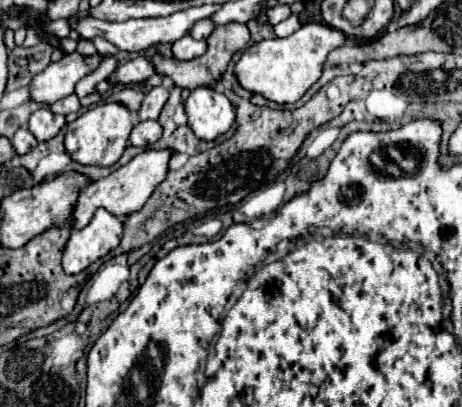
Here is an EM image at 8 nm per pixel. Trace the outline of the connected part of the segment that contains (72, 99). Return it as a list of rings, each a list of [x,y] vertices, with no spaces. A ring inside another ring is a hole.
[[[70,94],[70,96],[64,96],[60,100],[56,100],[54,104],[50,104],[50,110],[54,114],[70,114],[70,112],[78,112],[80,110],[80,102],[76,98],[76,94]]]

